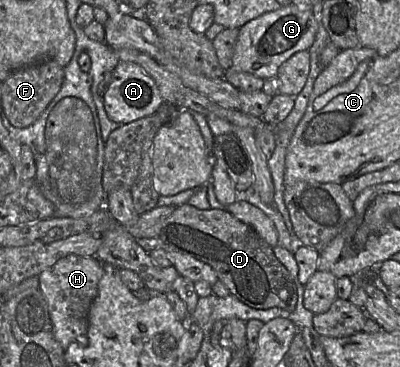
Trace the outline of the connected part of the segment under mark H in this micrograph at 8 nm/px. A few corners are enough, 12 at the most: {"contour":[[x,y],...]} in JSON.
{"contour":[[70,254],[38,276],[54,337],[87,346],[104,266]]}

